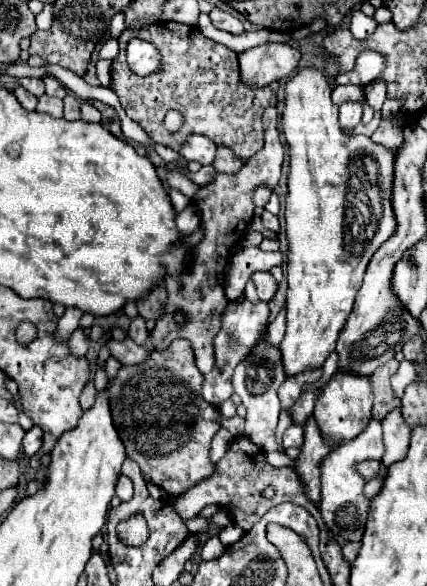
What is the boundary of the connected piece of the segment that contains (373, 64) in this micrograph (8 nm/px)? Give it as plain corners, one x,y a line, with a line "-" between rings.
364,52
356,64
358,66
352,72
336,76
336,84
366,86
366,82
372,82
378,76
378,72
384,70
384,58
376,52

